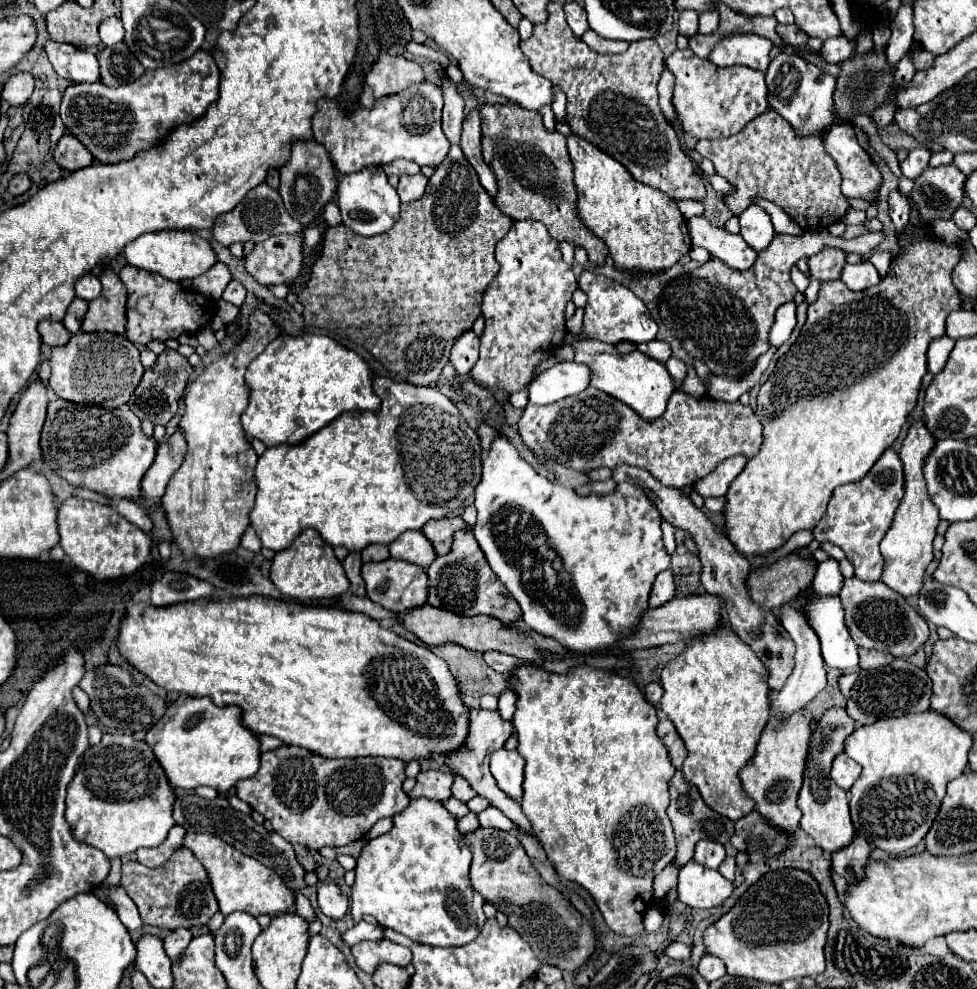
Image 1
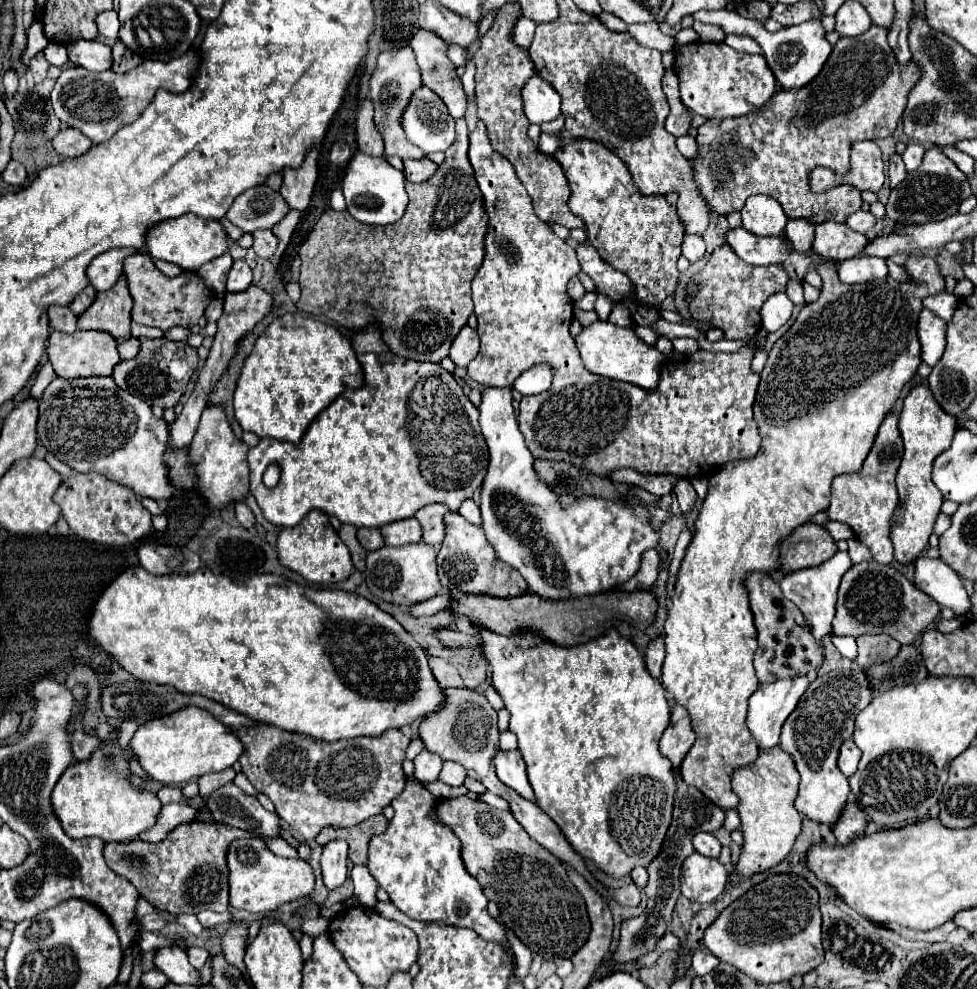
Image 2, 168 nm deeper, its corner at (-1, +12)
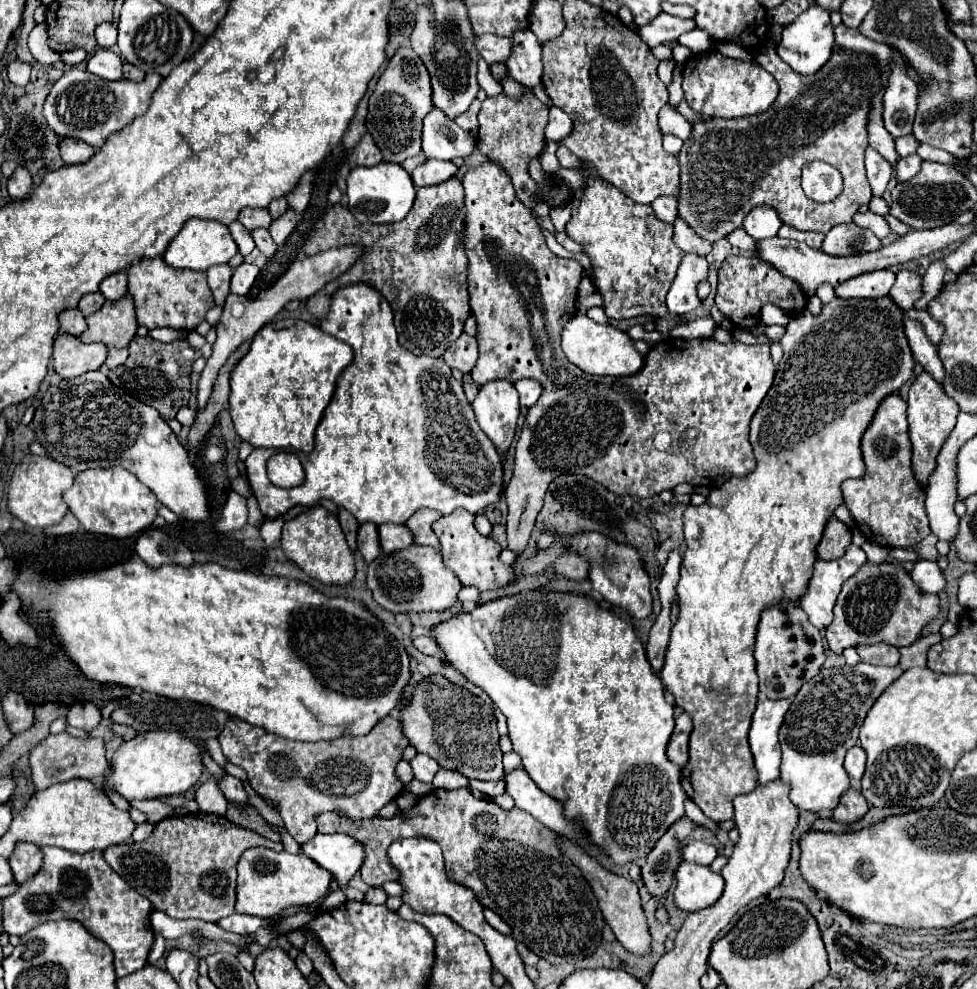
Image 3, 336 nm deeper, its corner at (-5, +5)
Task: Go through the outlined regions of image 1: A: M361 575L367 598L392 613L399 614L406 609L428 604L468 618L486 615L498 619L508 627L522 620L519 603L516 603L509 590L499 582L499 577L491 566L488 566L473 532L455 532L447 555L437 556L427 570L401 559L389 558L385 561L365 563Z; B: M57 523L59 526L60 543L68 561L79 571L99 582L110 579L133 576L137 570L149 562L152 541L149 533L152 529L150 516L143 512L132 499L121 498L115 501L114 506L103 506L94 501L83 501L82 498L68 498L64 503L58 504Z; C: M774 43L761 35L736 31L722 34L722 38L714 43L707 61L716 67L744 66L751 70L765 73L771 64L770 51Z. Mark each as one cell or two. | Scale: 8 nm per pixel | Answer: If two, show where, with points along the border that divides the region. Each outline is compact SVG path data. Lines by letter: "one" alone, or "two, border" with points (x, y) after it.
A: two, border (426, 570), (427, 587), (427, 603)
B: two, border (115, 505), (116, 511), (121, 516), (148, 534)
C: one

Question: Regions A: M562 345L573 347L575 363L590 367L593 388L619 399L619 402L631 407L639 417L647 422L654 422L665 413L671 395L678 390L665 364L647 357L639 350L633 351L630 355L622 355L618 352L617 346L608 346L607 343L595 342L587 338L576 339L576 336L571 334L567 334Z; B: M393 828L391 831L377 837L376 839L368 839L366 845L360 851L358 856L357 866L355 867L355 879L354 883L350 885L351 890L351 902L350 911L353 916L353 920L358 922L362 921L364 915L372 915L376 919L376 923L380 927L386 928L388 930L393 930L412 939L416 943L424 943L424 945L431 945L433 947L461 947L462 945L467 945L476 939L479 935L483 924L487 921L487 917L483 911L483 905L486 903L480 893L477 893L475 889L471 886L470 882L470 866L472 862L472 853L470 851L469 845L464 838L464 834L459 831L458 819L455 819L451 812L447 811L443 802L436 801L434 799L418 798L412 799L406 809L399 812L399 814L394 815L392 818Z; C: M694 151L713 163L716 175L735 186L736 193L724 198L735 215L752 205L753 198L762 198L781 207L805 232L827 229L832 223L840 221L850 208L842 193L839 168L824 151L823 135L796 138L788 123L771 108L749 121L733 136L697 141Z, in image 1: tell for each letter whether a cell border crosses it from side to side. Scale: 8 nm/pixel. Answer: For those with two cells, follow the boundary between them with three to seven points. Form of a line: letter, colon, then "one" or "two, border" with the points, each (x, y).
A: one
B: one
C: one

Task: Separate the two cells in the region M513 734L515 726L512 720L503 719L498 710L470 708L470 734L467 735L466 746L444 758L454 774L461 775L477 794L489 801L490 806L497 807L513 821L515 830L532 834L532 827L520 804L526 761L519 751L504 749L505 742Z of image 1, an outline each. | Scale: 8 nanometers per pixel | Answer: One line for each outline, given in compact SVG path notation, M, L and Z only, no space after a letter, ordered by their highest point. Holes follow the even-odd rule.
M470 708L470 734L467 735L466 746L454 754L446 755L444 758L454 774L461 775L469 782L469 786L475 789L477 794L489 801L490 806L497 807L507 818L513 821L515 830L532 834L532 827L527 817L523 814L520 802L510 799L506 794L503 794L490 770L491 755L495 750L504 748L505 742L513 734L515 734L515 726L513 726L512 720L503 719L498 710Z
M499 748L490 757L490 770L499 789L520 802L523 795L525 758L516 750Z

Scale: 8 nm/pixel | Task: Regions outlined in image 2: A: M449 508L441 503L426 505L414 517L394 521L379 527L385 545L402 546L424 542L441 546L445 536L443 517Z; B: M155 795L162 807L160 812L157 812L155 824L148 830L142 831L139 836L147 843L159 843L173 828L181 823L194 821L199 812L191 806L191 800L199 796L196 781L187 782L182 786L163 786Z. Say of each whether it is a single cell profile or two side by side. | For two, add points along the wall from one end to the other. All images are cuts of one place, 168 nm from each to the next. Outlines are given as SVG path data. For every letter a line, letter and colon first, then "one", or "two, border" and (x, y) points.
A: two, border (414, 516), (420, 526), (422, 541)
B: two, border (182, 786), (180, 788), (181, 798), (179, 801), (172, 800), (162, 805)

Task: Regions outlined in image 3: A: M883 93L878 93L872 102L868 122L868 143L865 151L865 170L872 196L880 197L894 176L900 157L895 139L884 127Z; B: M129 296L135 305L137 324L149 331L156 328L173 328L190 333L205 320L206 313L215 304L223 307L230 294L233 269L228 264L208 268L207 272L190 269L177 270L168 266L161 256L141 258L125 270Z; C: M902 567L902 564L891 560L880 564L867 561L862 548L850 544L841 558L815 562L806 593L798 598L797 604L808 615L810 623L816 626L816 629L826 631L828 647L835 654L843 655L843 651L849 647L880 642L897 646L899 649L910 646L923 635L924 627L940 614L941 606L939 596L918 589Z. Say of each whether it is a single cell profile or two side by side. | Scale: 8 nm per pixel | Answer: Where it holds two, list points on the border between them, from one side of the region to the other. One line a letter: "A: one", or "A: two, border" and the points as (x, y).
A: two, border (869, 146), (873, 147), (894, 169)
B: two, border (206, 273), (207, 285), (215, 303)
C: two, border (867, 561), (841, 586), (832, 609), (833, 618), (825, 629)

